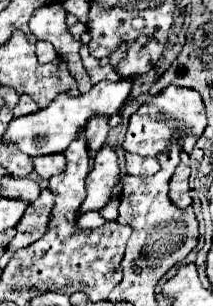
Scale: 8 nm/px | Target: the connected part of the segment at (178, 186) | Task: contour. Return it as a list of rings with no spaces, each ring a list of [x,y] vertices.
[[[183,151],[181,153],[181,163],[175,169],[175,175],[171,177],[171,189],[169,189],[169,197],[171,201],[185,209],[191,205],[191,197],[189,197],[189,187],[187,187],[187,179],[189,179],[189,155]]]

